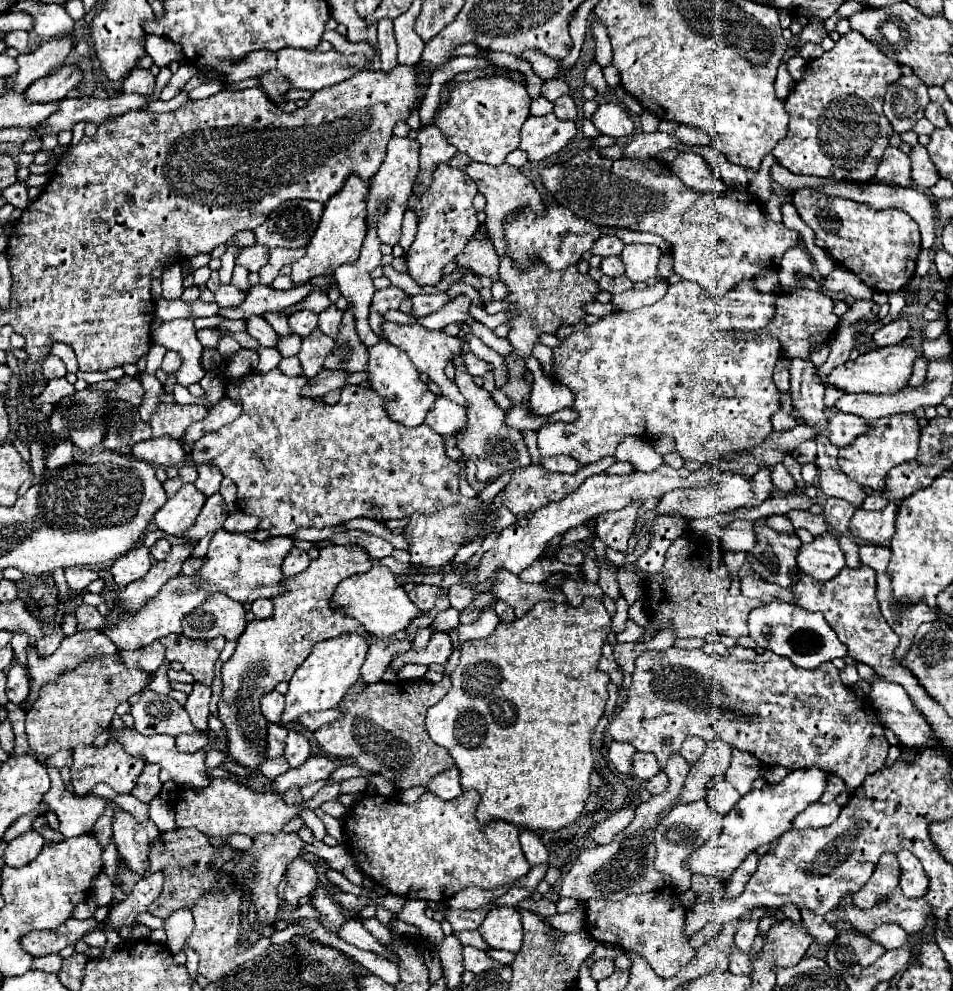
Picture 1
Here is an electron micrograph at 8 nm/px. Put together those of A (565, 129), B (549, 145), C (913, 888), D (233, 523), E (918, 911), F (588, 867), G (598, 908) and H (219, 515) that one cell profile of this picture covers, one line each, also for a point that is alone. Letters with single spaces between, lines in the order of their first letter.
A B
C
D
E
F
G
H

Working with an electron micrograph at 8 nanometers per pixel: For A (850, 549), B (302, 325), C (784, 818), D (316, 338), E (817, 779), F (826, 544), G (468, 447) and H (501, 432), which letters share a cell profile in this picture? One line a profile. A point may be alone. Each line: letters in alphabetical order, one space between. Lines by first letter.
A
B
C E
D
F
G H

